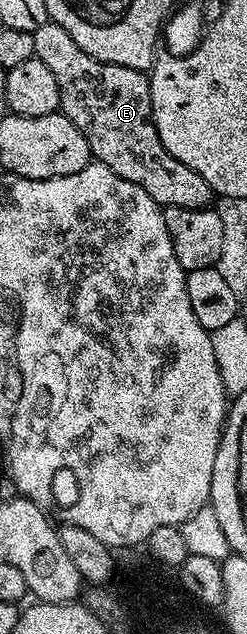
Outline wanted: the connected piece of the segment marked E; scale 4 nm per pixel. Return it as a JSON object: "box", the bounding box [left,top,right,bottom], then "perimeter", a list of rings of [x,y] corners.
{"box":[32,19,213,209],"perimeter":[[[50,19],[32,34],[35,57],[46,63],[46,68],[58,82],[59,112],[82,131],[99,164],[110,167],[114,175],[122,175],[122,179],[130,179],[130,183],[142,187],[150,199],[162,207],[206,209],[213,204],[210,183],[206,183],[198,171],[190,171],[186,163],[174,159],[162,143],[156,124],[152,122],[152,82],[147,72],[86,55],[86,51],[82,51],[82,47],[78,47],[78,43]]]}

